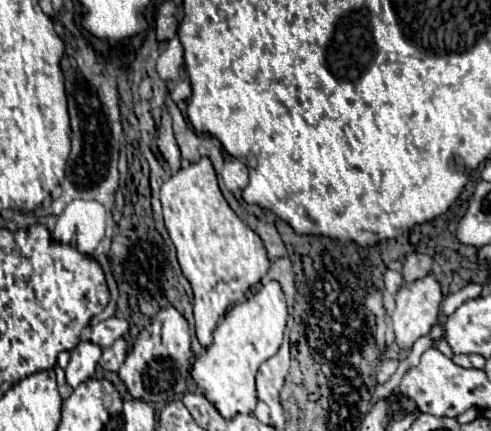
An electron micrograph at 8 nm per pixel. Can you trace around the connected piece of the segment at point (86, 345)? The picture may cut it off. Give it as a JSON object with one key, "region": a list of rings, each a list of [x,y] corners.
{"region":[[[81,341],[73,351],[71,351],[71,361],[65,369],[67,375],[67,385],[77,387],[79,383],[87,381],[93,377],[97,361],[101,357],[101,347],[89,341]]]}

